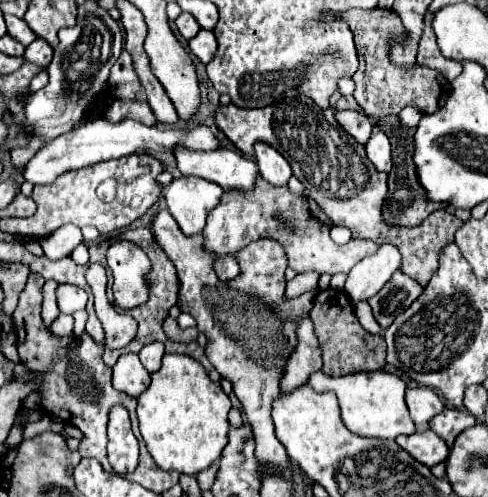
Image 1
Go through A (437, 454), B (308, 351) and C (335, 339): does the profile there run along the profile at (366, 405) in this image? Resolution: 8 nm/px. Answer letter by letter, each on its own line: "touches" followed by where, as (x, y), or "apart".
A: touches (405, 435)
B: touches (312, 374)
C: touches (350, 373)

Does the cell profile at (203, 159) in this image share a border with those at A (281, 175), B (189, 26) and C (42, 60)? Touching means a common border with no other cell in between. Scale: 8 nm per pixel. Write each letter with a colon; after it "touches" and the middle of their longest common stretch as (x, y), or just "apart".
A: touches (257, 166)
B: apart
C: apart

